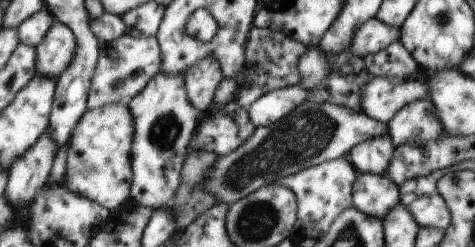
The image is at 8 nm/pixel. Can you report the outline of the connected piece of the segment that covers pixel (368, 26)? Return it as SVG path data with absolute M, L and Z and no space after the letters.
M377 17L364 22L354 34L351 50L353 54L367 58L368 55L385 51L400 38L400 28L388 25Z

